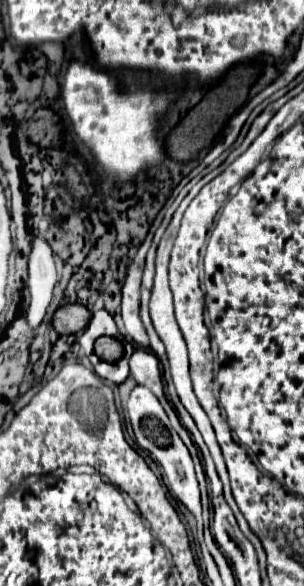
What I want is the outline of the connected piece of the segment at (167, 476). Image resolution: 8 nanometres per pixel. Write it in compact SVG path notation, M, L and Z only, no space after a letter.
M137 385L127 399L127 413L129 413L129 421L133 425L133 431L135 431L137 445L141 449L149 451L151 457L157 461L157 465L161 465L163 479L165 479L165 485L171 491L171 495L175 499L179 499L195 517L201 517L199 485L197 485L197 479L195 479L195 469L193 469L189 449L185 447L185 443L181 441L177 431L171 427L169 417L165 413L165 409L161 407L159 399L147 387Z

